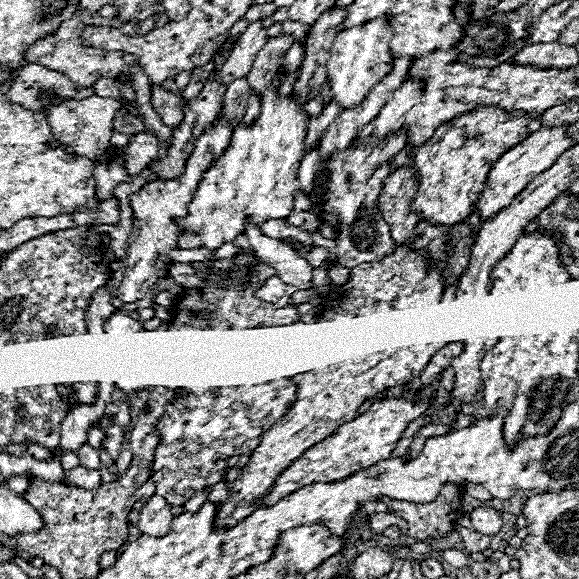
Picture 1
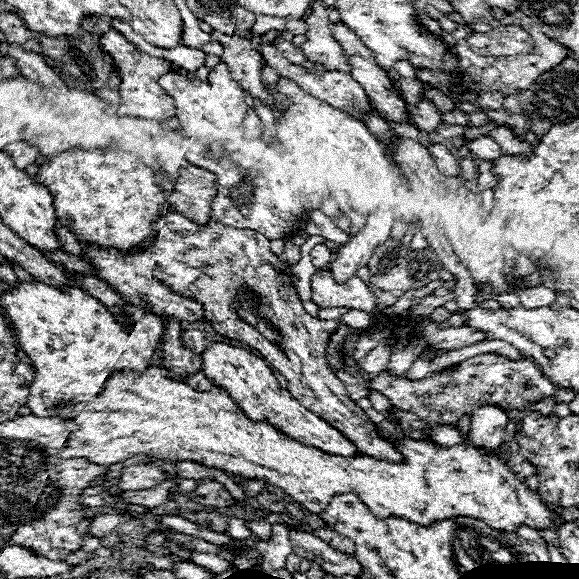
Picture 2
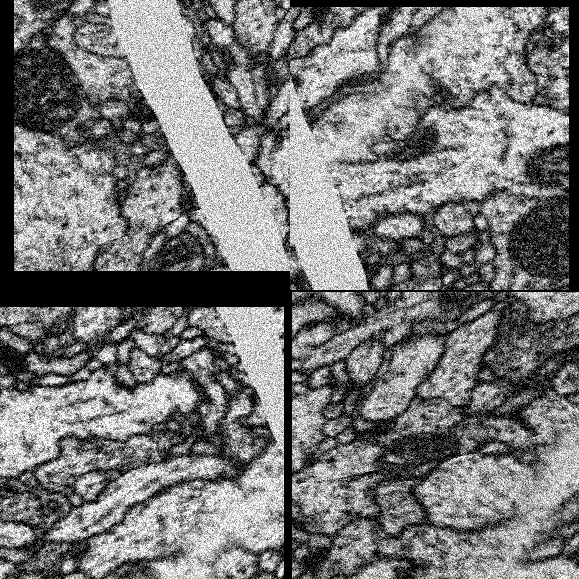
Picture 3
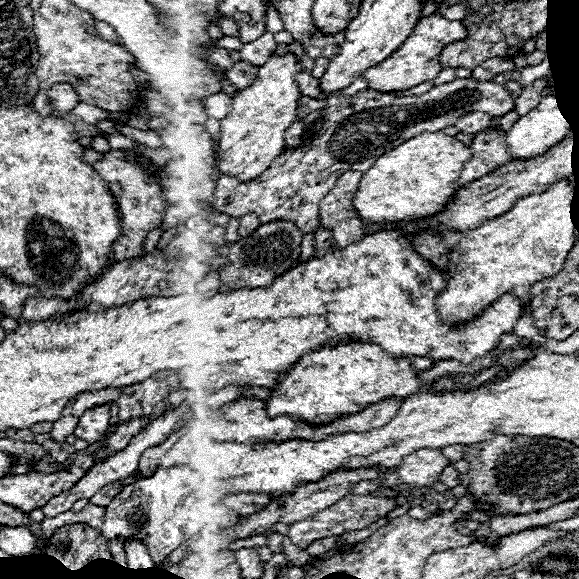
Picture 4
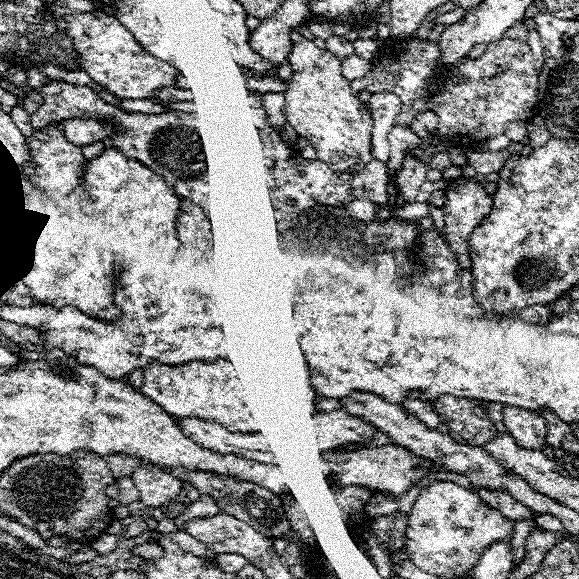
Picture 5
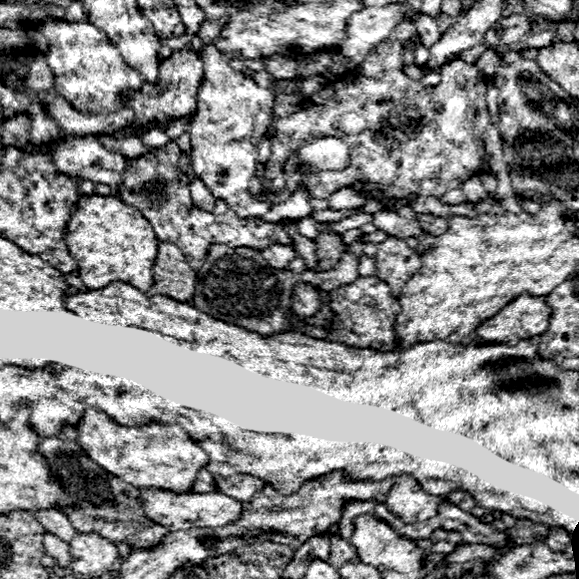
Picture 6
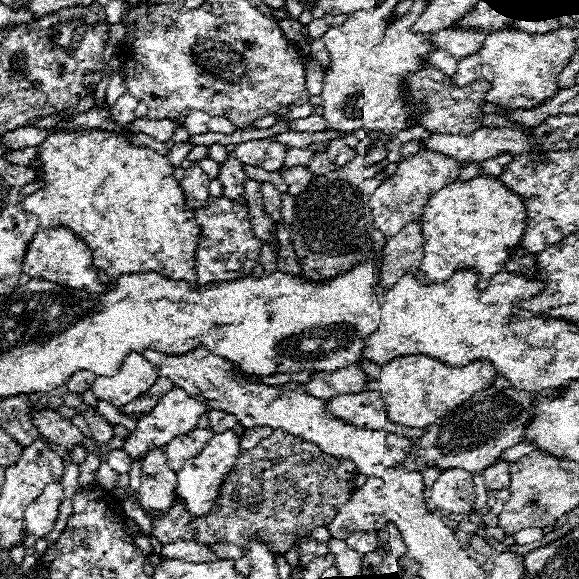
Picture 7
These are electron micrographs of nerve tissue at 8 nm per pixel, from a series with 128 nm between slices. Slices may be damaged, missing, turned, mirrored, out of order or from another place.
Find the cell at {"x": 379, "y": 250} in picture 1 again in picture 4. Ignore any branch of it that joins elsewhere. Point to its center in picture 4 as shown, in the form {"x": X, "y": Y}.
{"x": 357, "y": 129}

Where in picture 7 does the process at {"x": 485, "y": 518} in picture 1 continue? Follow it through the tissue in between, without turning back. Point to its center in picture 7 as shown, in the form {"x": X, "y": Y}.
{"x": 452, "y": 492}

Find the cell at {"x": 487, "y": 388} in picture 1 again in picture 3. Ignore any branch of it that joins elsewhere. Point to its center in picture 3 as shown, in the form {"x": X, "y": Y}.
{"x": 489, "y": 15}

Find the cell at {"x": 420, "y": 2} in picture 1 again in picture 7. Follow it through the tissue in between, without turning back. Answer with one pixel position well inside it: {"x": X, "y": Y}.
{"x": 522, "y": 68}

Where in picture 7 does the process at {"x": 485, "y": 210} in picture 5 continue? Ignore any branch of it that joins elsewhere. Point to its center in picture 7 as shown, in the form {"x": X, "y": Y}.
{"x": 194, "y": 185}

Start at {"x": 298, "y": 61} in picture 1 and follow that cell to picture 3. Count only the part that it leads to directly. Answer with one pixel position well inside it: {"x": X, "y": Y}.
{"x": 318, "y": 378}

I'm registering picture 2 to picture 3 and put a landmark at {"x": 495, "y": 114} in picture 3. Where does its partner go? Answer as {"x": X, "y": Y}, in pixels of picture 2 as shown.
{"x": 70, "y": 413}

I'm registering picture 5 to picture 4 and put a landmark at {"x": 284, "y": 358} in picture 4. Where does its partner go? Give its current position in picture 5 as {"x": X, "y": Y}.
{"x": 328, "y": 366}

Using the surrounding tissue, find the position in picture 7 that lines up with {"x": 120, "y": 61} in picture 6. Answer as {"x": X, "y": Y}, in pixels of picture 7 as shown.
{"x": 470, "y": 65}

